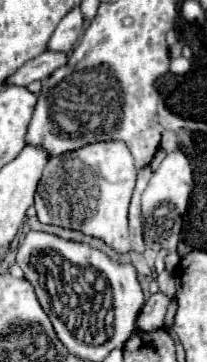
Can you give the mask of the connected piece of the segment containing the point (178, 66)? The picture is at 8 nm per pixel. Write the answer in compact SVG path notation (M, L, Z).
M180 56L180 58L174 58L172 60L172 64L170 64L170 72L172 74L176 74L176 76L184 76L186 72L190 72L190 60L186 60L184 56Z

